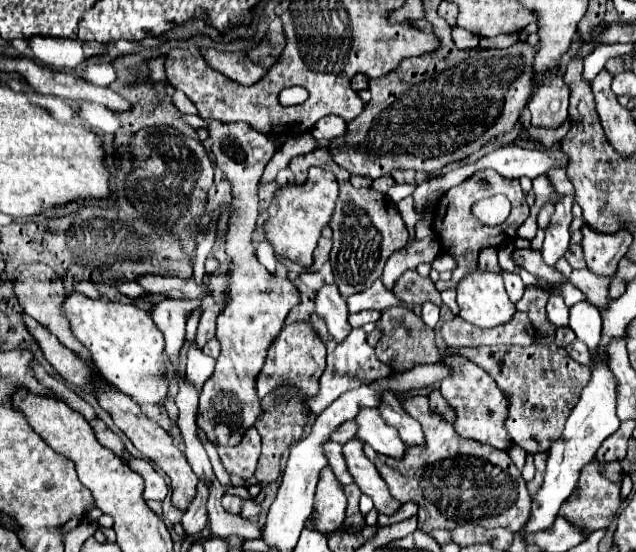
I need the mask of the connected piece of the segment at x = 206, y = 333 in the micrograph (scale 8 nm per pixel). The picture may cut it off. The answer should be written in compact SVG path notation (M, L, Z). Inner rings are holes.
M204 303L204 313L200 317L200 323L198 323L198 331L196 331L196 347L202 349L206 345L206 341L210 341L214 337L214 321L216 321L216 315L220 313L222 309L222 303L218 305L212 305L212 303Z

